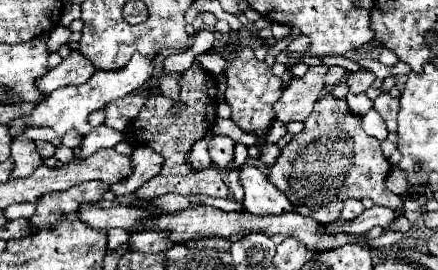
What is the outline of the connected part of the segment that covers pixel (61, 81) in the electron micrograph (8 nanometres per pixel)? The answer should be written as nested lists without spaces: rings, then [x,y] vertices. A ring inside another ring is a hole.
[[[72,51],[56,69],[48,71],[36,81],[36,87],[44,97],[48,97],[54,89],[64,85],[82,85],[96,73],[96,67],[82,57],[78,51]]]

